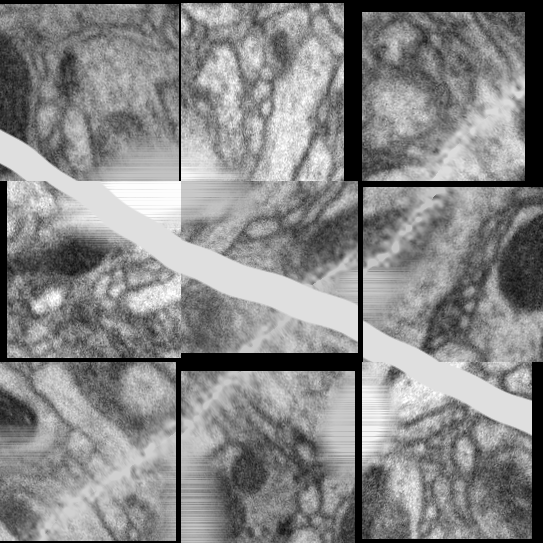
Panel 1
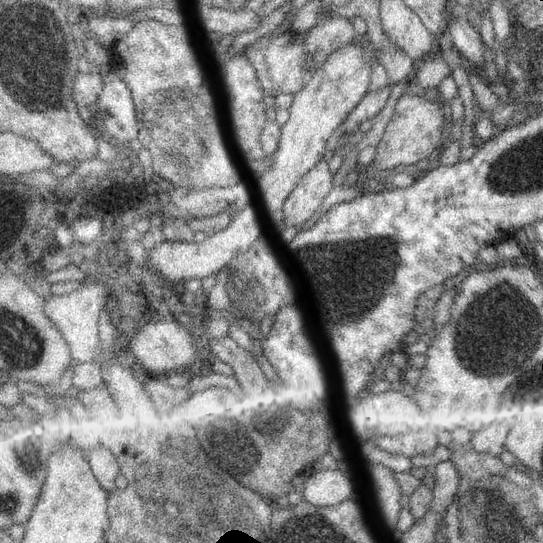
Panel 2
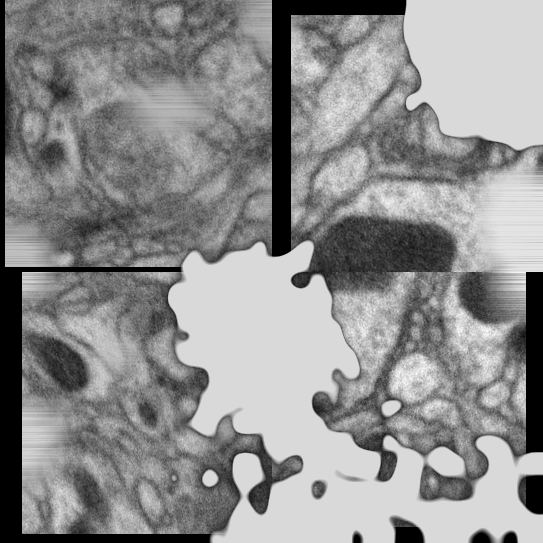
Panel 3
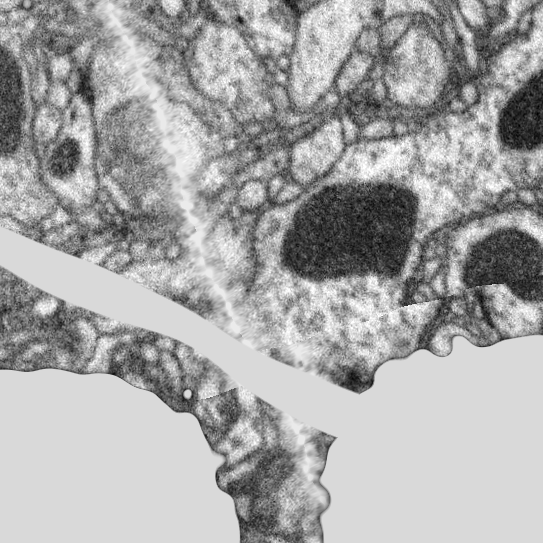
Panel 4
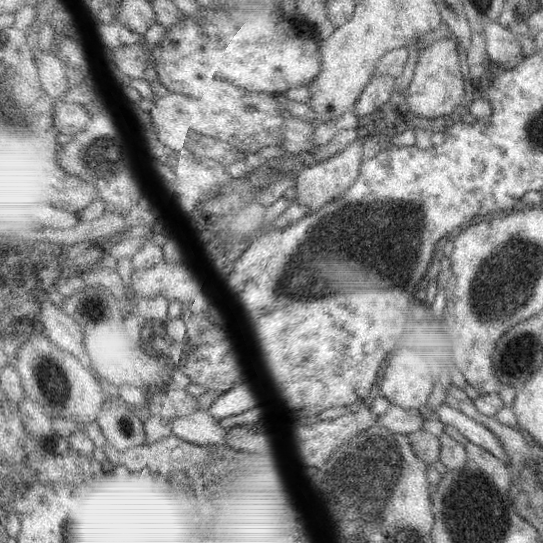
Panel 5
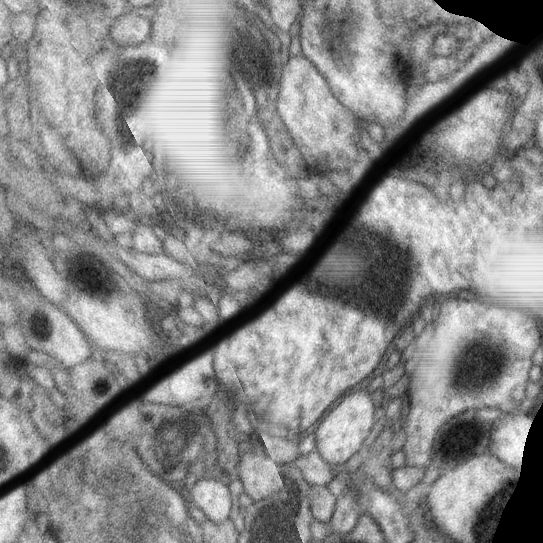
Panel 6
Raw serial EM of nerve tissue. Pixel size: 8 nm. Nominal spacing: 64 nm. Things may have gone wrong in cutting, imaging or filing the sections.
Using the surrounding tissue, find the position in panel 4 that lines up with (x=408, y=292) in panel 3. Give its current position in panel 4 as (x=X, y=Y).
(x=413, y=275)

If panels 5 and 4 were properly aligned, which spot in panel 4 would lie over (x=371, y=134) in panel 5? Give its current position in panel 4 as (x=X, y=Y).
(x=351, y=118)

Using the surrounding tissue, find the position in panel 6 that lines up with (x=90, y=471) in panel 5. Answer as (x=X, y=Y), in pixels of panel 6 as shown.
(x=40, y=408)

